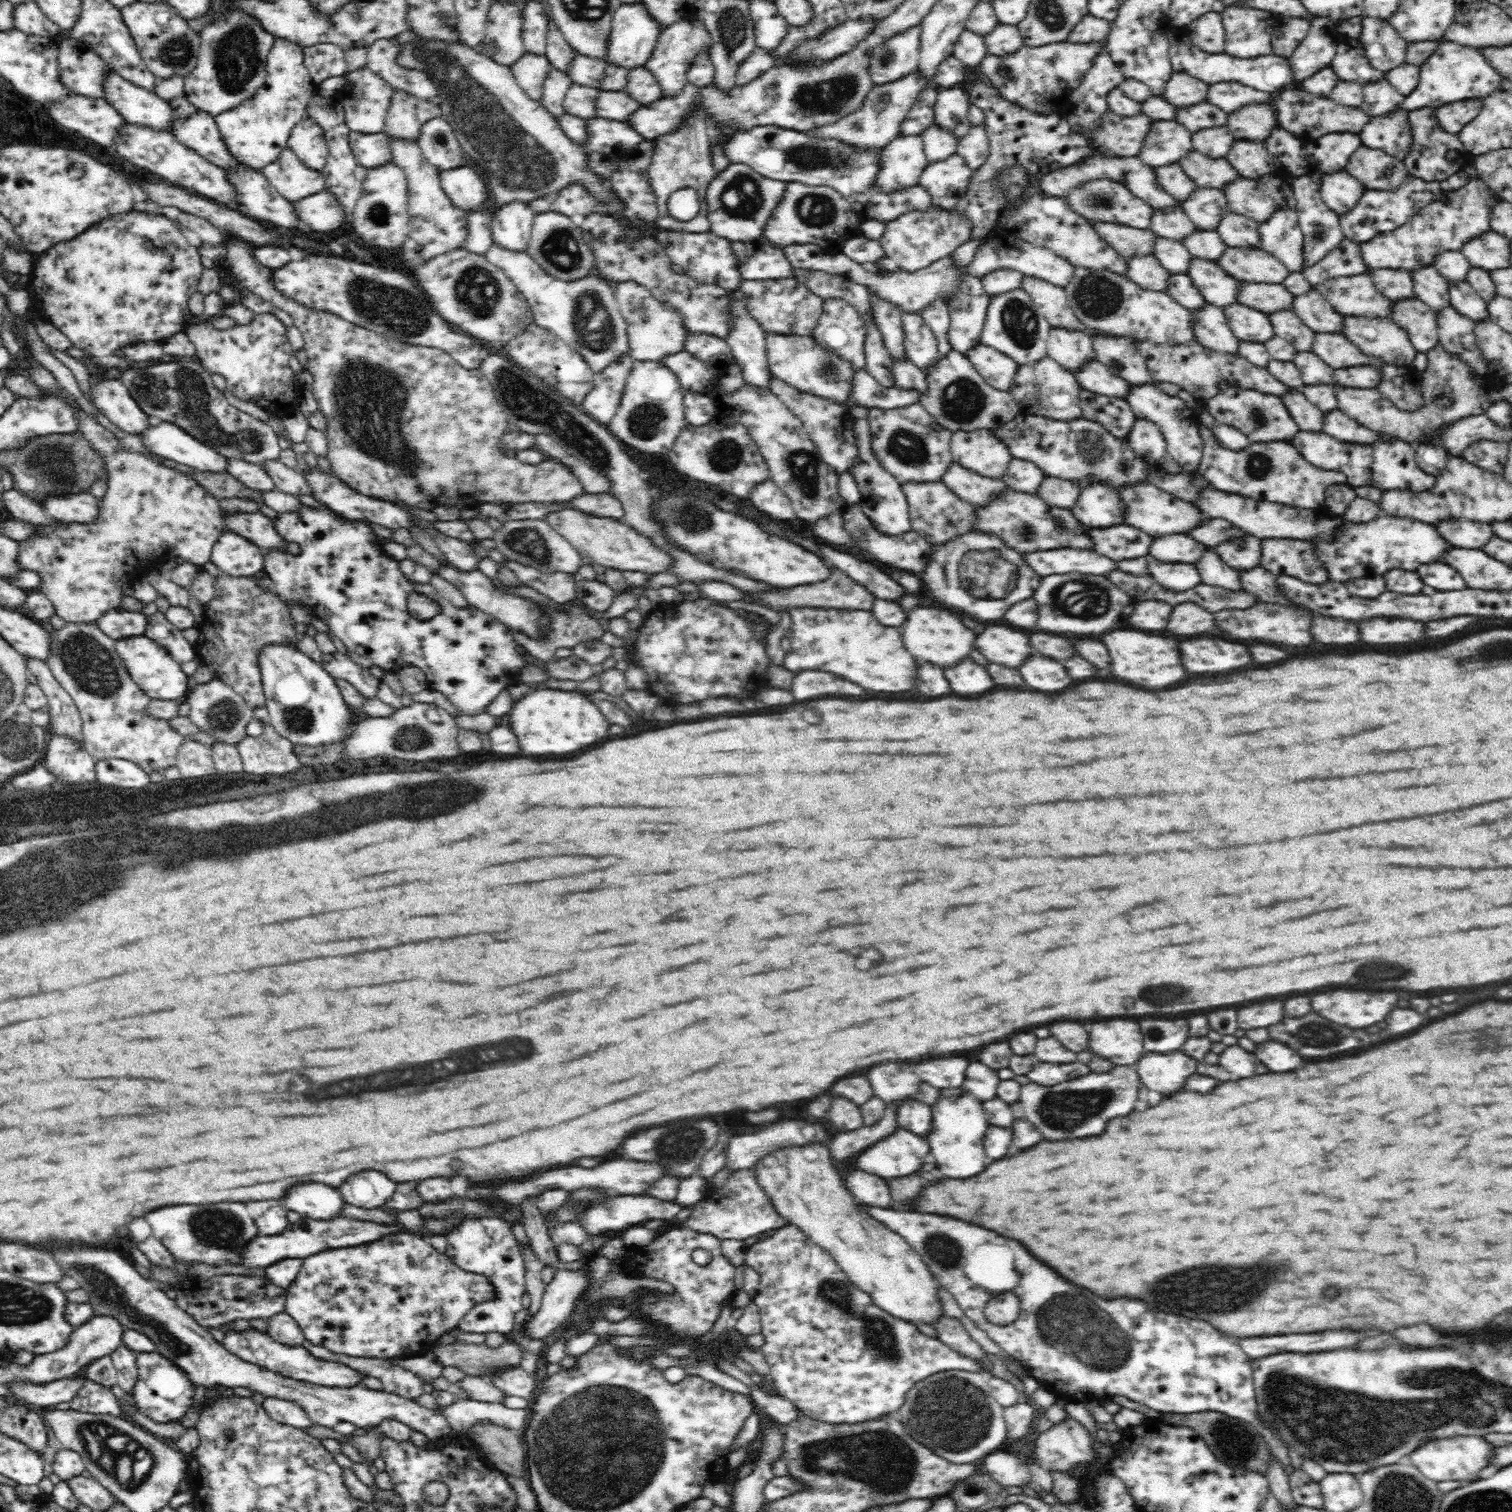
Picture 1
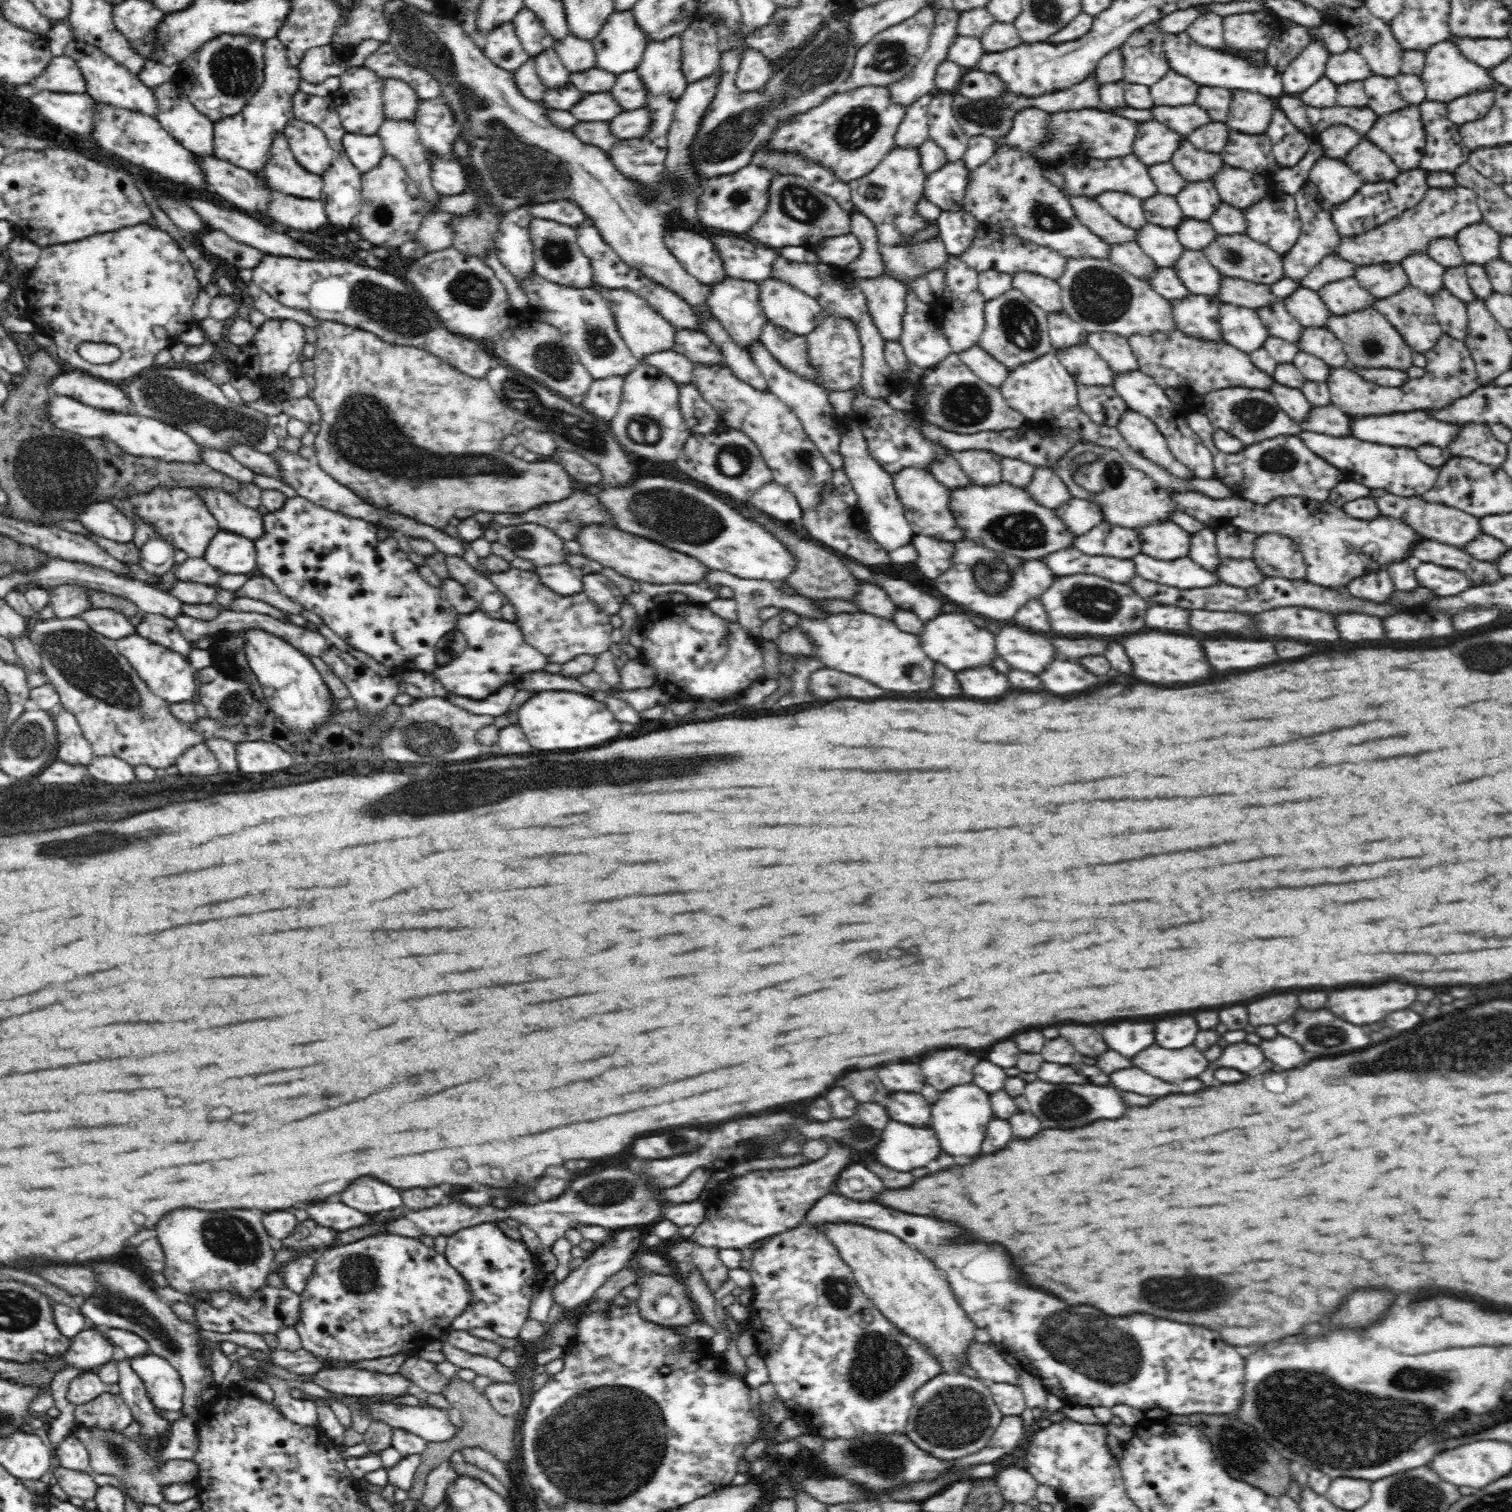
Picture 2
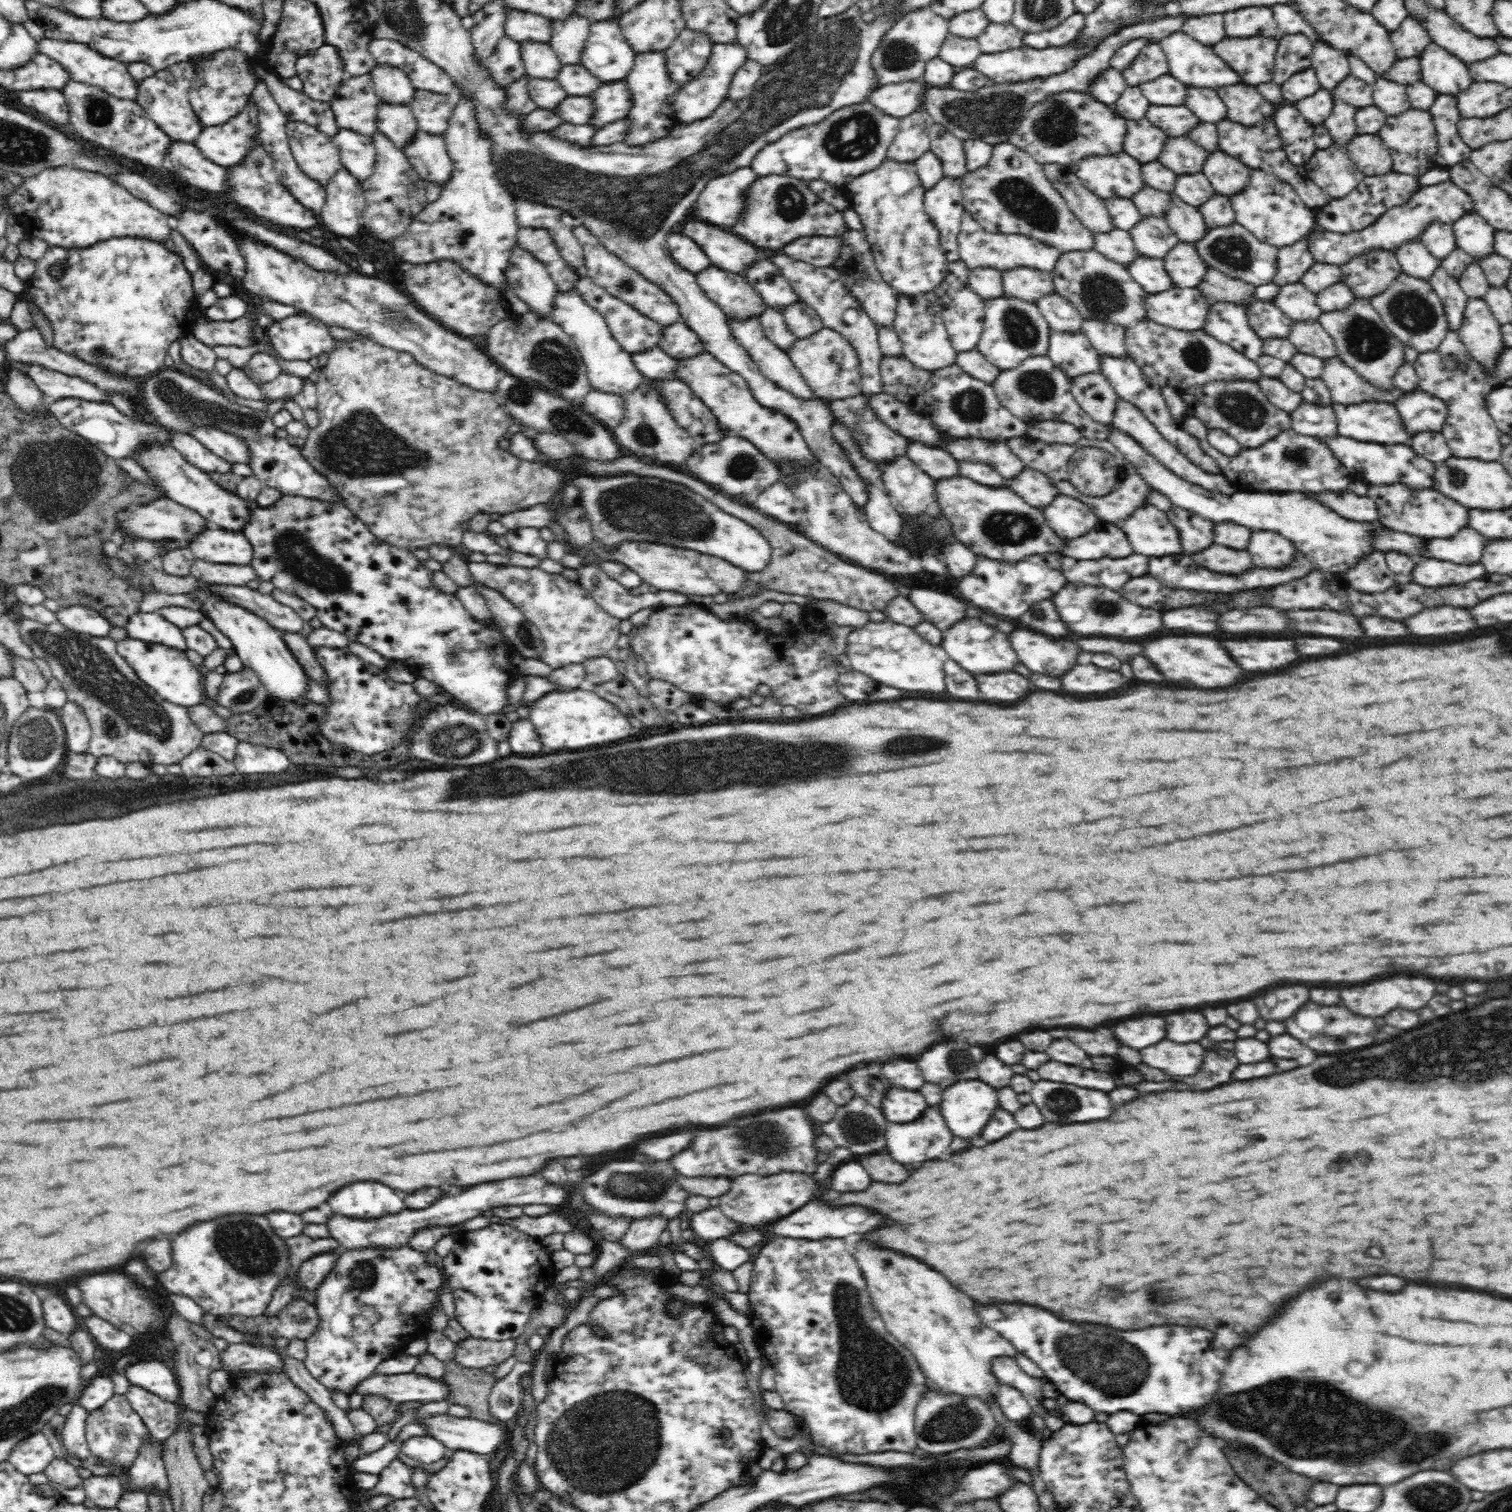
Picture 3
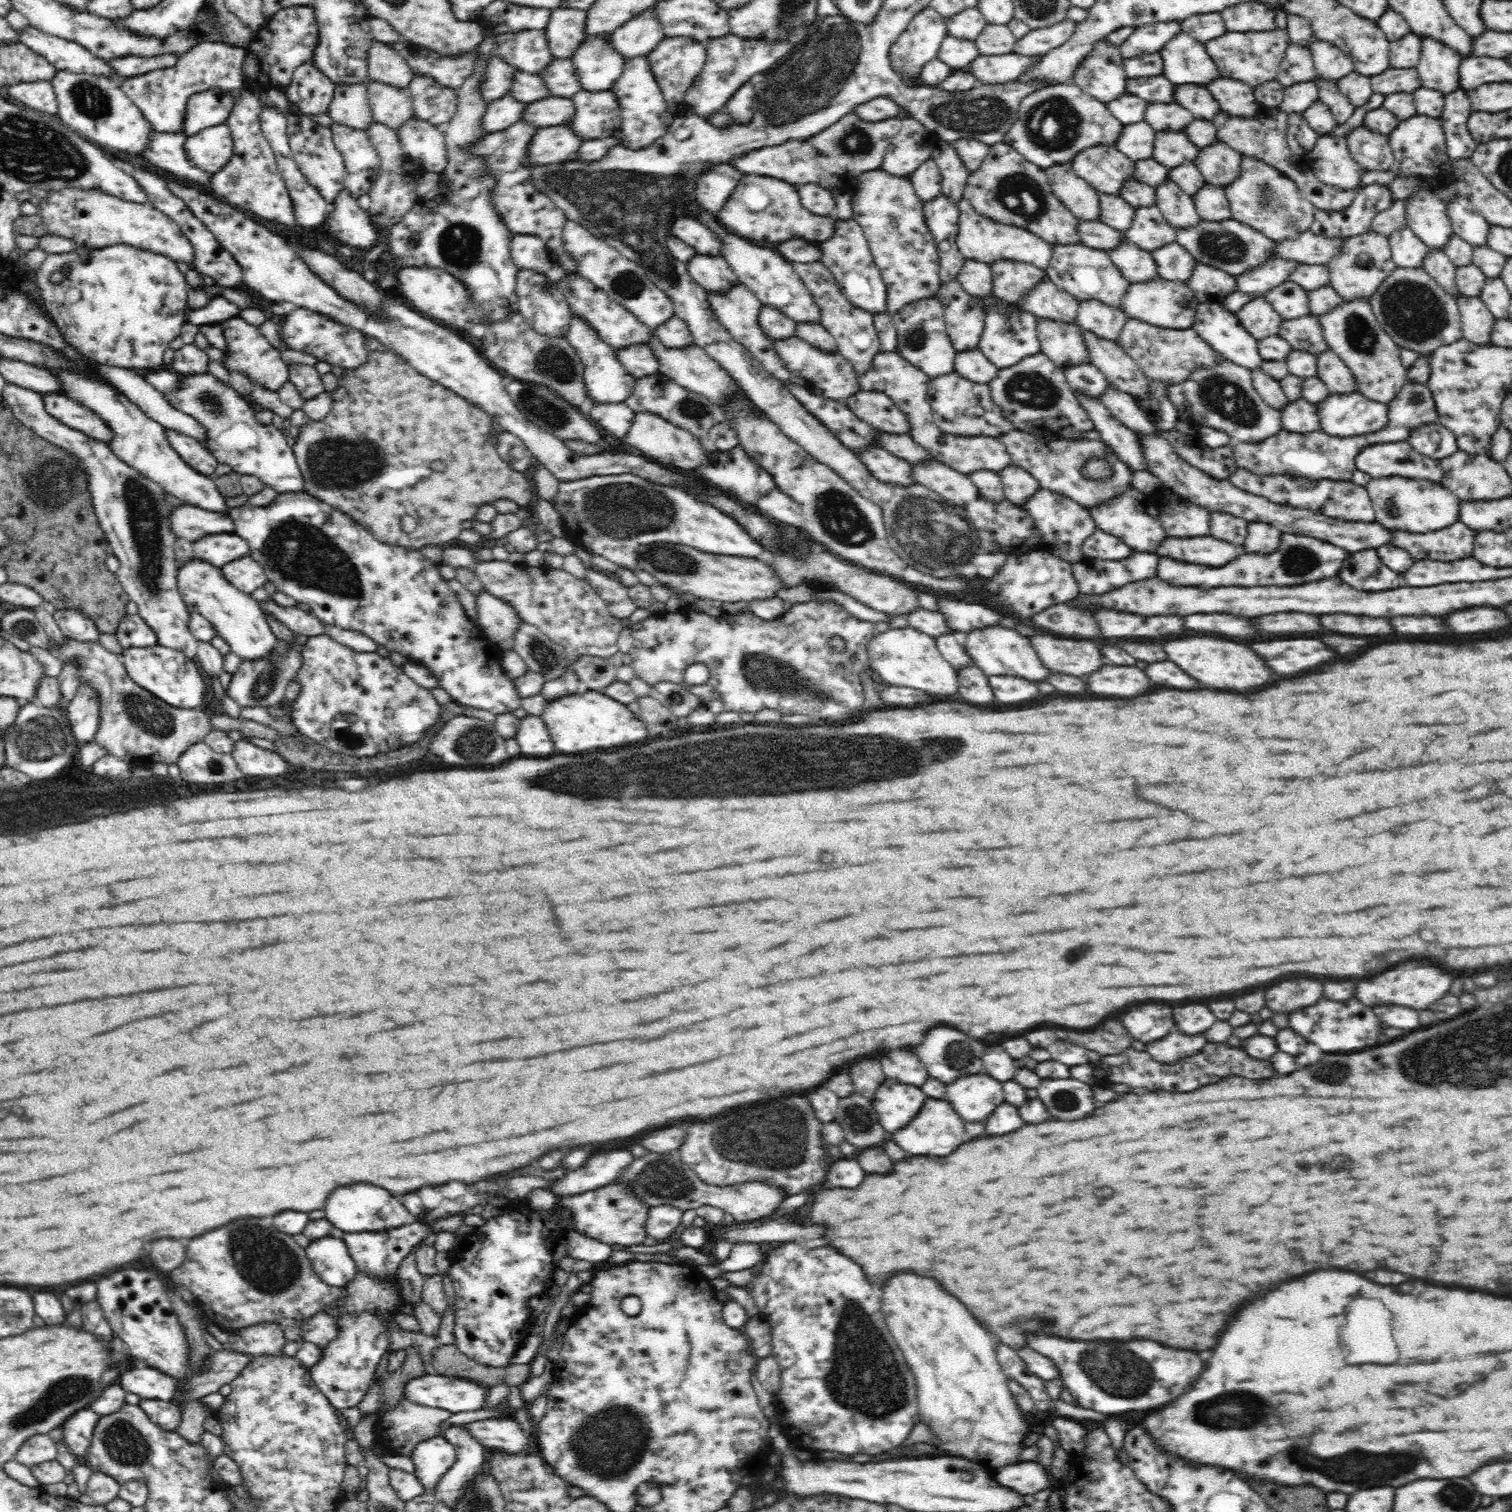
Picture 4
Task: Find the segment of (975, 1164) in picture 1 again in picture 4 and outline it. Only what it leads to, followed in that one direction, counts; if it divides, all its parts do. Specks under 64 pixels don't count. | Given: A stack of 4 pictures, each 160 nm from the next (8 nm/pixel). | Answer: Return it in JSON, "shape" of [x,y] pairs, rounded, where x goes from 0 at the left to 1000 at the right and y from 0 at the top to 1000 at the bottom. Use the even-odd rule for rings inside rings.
{"shape":[[[648,710],[634,713],[634,716],[626,718],[626,728],[636,742],[652,742],[657,733],[664,729],[663,717]]]}

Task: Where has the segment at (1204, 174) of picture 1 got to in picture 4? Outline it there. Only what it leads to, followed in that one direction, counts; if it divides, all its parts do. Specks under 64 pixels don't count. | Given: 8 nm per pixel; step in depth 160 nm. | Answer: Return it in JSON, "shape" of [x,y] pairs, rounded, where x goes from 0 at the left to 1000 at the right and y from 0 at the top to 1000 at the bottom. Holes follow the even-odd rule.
{"shape":[[[766,87],[762,104],[772,112],[776,112],[785,108],[790,108],[794,99],[794,97],[786,93],[784,89]]]}

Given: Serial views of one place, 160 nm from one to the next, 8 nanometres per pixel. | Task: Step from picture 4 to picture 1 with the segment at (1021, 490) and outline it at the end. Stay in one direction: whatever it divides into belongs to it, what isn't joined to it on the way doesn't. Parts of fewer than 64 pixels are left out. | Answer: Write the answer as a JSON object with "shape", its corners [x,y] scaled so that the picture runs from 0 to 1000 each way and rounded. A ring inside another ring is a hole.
{"shape":[[[692,315],[685,327],[694,335],[708,337],[714,328],[715,323],[713,319]]]}

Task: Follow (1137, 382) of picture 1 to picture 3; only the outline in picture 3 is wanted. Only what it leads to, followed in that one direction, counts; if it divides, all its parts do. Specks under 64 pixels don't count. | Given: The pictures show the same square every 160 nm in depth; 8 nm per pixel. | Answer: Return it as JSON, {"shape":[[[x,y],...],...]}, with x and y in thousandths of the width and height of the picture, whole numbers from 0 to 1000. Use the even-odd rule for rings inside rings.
{"shape":[[[716,212],[715,220],[728,235],[735,237],[747,236],[744,218],[742,216],[726,212]]]}

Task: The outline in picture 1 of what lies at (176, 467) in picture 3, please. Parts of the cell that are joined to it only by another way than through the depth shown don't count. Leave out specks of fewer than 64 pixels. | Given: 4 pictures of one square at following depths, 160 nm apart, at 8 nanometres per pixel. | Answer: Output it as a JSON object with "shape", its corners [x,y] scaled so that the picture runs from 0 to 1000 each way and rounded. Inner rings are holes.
{"shape":[[[171,338],[170,339],[155,340],[147,341],[149,351],[152,351],[174,363],[175,366],[181,366],[183,364],[190,366],[195,366],[197,361],[195,358],[189,358],[187,355],[181,344]]]}

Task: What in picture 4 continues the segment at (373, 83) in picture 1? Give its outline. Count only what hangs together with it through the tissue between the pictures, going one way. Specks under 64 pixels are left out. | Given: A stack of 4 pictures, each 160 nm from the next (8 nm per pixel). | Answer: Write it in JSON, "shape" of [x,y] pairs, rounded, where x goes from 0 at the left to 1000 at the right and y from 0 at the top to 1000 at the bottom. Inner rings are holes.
{"shape":[[[243,54],[231,56],[224,56],[217,75],[221,81],[235,86],[243,86],[247,79],[244,68]]]}

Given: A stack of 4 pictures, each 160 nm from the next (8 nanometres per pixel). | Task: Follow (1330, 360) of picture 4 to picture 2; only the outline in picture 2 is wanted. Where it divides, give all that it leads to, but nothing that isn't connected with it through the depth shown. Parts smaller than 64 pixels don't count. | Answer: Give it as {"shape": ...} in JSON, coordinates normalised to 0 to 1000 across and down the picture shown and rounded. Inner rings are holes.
{"shape":[[[954,221],[950,229],[944,231],[942,235],[944,240],[941,243],[941,248],[939,250],[931,250],[929,253],[924,256],[915,256],[905,253],[892,243],[880,243],[878,255],[882,269],[885,269],[885,271],[888,271],[889,274],[897,276],[937,272],[946,274],[952,273],[956,269],[964,265],[964,263],[970,263],[979,256],[975,237],[968,226],[962,226]]]}

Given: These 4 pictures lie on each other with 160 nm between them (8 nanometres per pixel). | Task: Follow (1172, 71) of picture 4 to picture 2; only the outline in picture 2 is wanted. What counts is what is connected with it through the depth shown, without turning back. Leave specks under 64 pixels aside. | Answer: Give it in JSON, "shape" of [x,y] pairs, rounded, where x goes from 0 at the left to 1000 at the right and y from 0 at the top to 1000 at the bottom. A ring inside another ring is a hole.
{"shape":[[[771,22],[769,32],[771,38],[774,40],[775,46],[787,50],[790,54],[792,56],[798,56],[798,57],[811,57],[811,58],[816,58],[816,60],[825,60],[825,61],[832,61],[835,63],[847,63],[849,62],[848,50],[843,43],[840,43],[839,40],[835,40],[835,42],[829,44],[829,41],[820,38],[820,37],[815,37],[813,34],[804,34],[804,33],[798,33],[796,30],[783,28],[782,22]]]}

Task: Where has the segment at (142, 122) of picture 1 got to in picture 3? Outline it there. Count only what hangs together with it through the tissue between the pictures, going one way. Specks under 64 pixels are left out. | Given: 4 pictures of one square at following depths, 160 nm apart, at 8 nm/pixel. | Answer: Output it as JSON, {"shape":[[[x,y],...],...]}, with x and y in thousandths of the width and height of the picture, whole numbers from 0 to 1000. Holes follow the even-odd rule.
{"shape":[[[35,25],[25,27],[27,34],[33,38],[40,41],[46,48],[48,53],[60,57],[64,57],[67,61],[76,63],[79,66],[91,66],[91,53],[86,49],[85,43],[83,42],[71,38],[70,36],[61,33],[58,30],[54,28],[39,27]]]}

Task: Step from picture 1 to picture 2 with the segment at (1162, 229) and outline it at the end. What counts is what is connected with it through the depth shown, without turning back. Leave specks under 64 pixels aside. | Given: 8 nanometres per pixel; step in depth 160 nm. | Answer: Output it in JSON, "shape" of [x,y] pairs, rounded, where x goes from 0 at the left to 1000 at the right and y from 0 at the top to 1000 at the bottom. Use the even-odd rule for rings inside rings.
{"shape":[[[765,128],[757,133],[758,144],[760,148],[778,153],[784,147],[784,143],[778,131]]]}

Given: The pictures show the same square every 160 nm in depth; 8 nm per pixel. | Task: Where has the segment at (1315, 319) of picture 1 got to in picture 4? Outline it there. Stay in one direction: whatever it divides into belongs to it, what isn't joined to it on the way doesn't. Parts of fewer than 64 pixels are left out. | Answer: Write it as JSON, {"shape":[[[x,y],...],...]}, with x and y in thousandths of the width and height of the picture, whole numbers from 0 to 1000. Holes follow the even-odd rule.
{"shape":[[[853,185],[837,193],[837,198],[850,212],[866,208],[866,192]]]}

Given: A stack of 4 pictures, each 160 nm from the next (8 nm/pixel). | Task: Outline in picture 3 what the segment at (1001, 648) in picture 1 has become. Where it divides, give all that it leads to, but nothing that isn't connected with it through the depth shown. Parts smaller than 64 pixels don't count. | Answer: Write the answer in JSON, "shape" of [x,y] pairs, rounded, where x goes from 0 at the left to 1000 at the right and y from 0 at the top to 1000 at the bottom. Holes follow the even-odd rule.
{"shape":[[[673,415],[667,419],[667,423],[668,423],[669,430],[673,433],[673,437],[680,443],[687,444],[687,446],[701,447],[702,444],[705,444],[710,439],[710,435],[712,435],[712,427],[706,423],[698,423],[698,422],[693,422],[693,421],[684,419],[684,418],[680,418],[680,417],[673,417]]]}

